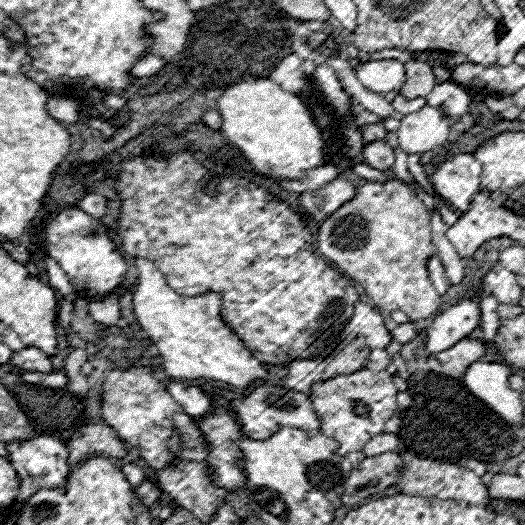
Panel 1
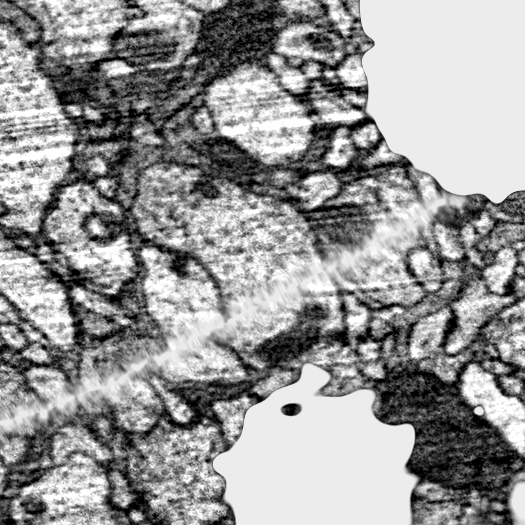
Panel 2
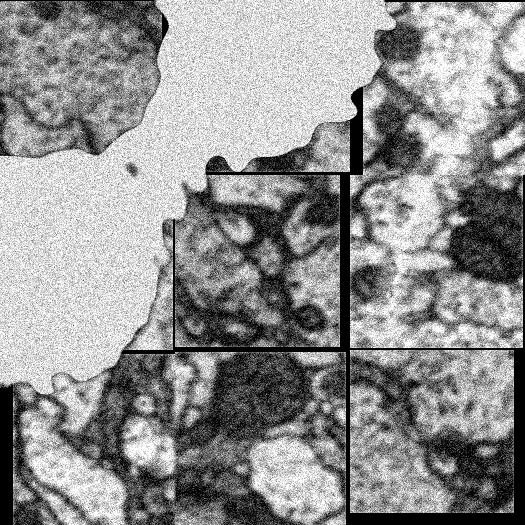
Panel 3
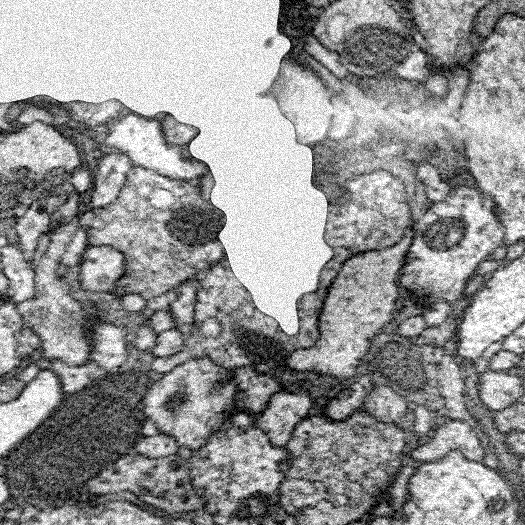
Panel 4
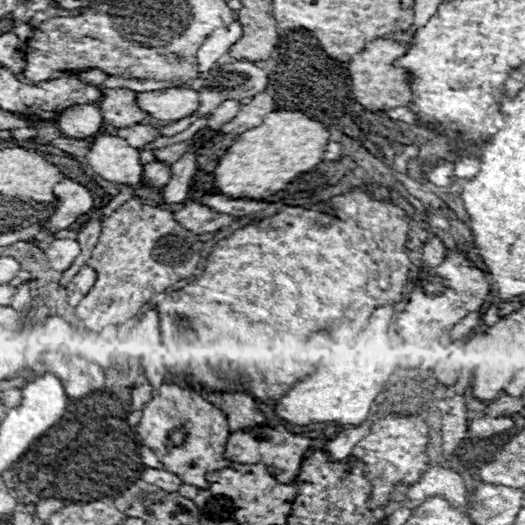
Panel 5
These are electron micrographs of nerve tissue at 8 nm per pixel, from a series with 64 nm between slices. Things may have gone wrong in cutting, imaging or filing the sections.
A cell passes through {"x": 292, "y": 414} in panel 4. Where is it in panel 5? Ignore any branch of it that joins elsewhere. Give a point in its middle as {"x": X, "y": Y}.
{"x": 283, "y": 454}

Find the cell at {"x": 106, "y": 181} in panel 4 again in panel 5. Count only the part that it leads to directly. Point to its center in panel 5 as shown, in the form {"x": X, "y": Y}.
{"x": 89, "y": 236}

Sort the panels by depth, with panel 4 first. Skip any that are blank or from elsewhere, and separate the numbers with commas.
4, 2, 5, 1, 3

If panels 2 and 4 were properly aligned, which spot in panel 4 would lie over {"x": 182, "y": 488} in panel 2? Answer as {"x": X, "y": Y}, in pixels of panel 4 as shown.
{"x": 334, "y": 482}

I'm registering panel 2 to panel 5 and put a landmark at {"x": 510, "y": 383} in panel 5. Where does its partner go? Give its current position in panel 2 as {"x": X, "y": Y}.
{"x": 37, "y": 330}

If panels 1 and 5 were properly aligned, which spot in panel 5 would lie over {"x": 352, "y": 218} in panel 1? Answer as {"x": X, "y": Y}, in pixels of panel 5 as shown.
{"x": 169, "y": 238}

